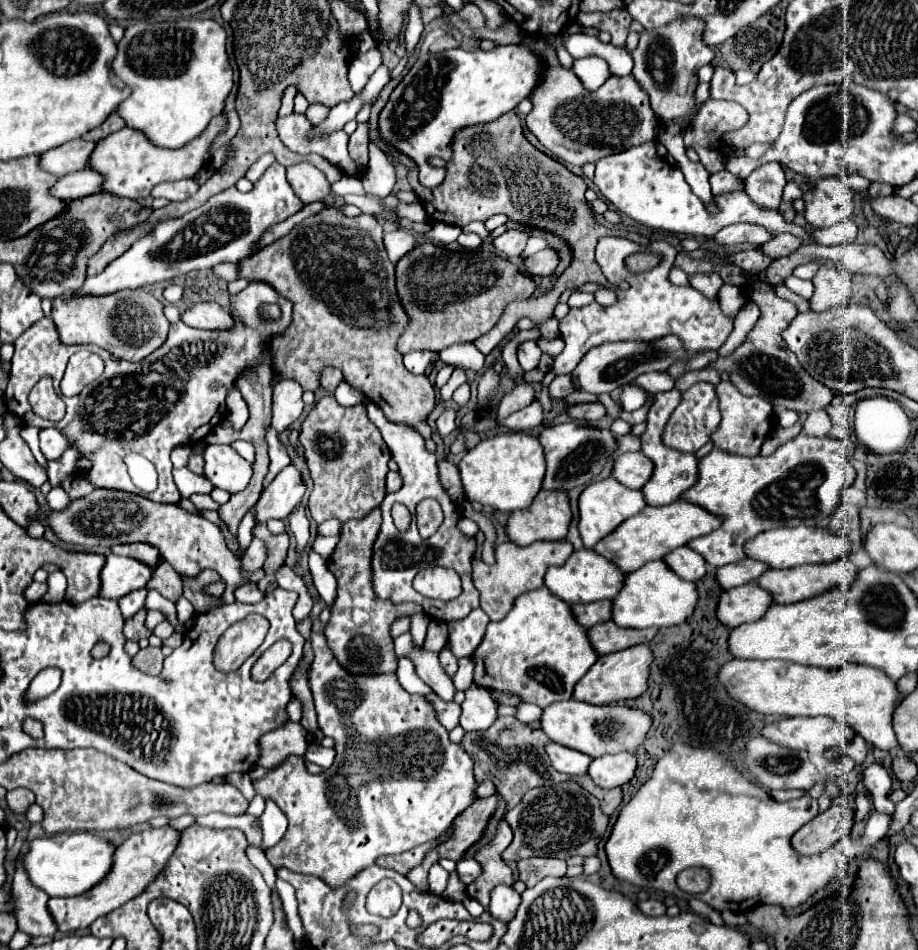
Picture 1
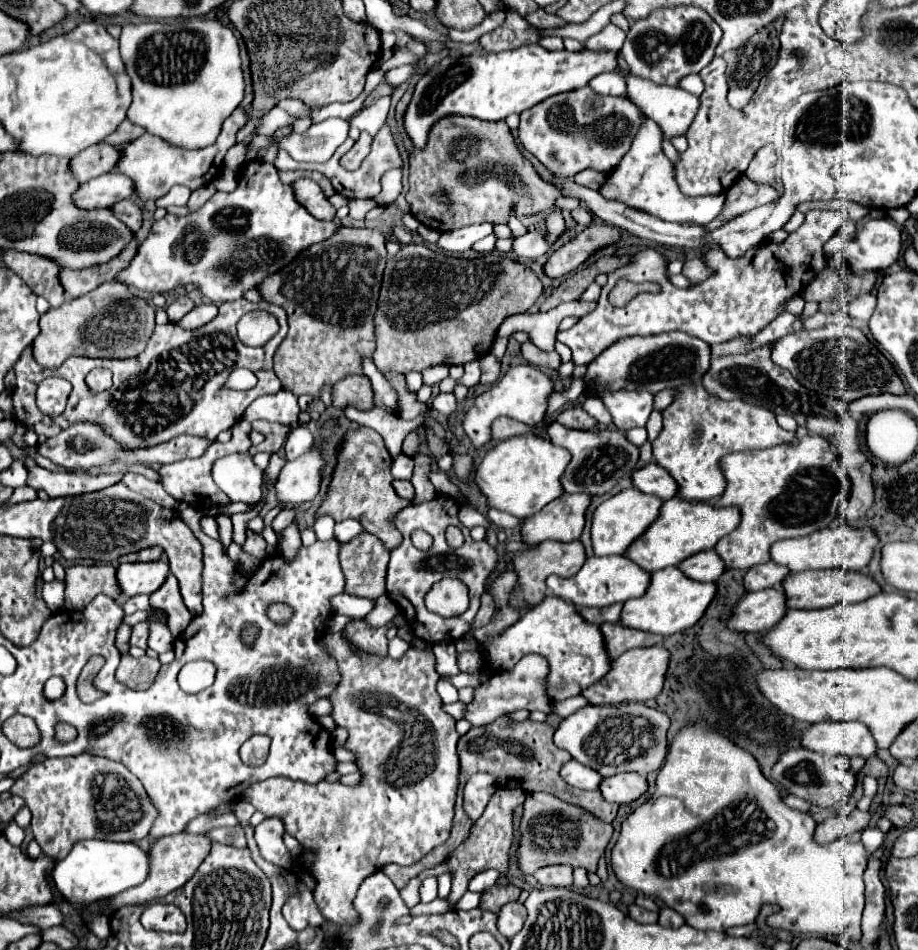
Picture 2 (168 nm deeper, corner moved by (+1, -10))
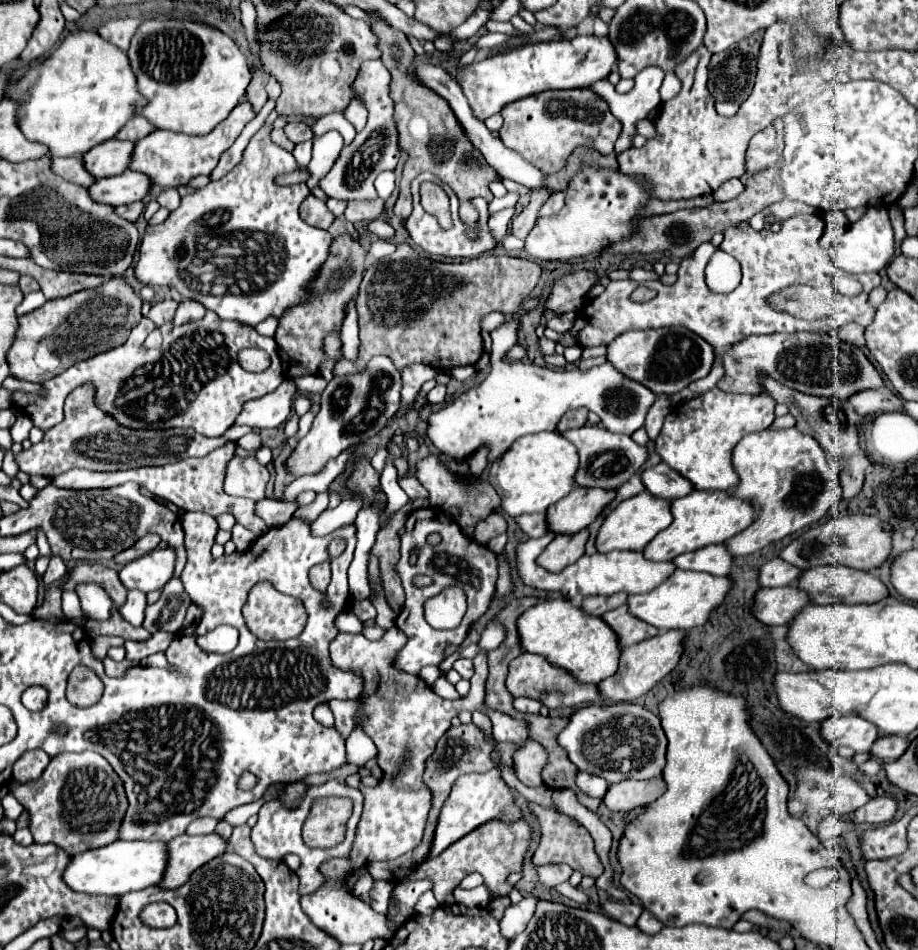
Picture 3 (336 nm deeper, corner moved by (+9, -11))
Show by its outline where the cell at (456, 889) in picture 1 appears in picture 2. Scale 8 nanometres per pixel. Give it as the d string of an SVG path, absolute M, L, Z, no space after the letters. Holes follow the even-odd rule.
M498 789L490 803L486 805L482 817L474 823L472 827L472 833L470 837L444 861L440 863L438 867L432 867L432 869L426 869L422 871L420 875L416 875L414 879L410 879L410 883L400 891L404 903L408 907L414 907L416 903L420 903L420 895L418 895L418 887L420 883L430 877L430 875L440 875L440 873L446 873L450 871L452 873L452 886L451 891L447 897L447 900L453 905L460 900L460 897L466 893L468 889L468 881L480 873L480 871L486 871L486 869L498 869L500 875L506 875L506 869L508 869L508 849L512 845L512 811L516 805L524 803L526 799L526 793L522 793L520 789Z

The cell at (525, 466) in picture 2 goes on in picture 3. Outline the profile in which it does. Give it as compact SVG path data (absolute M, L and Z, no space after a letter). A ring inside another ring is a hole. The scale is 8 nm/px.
M538 432L518 438L506 454L490 464L488 480L498 490L498 496L502 498L502 510L508 516L546 512L548 506L556 504L576 488L574 474L580 464L578 458L580 456L574 444L560 432Z

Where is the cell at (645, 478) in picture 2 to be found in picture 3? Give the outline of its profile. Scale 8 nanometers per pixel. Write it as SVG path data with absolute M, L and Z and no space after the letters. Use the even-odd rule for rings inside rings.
M666 462L646 468L642 472L642 482L650 494L658 498L666 498L666 500L682 498L694 490L692 482L688 482L682 474L672 470Z

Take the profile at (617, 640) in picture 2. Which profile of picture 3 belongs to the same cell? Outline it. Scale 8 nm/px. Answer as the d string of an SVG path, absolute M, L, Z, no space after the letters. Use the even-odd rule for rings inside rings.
M626 604L602 614L602 618L610 624L612 630L616 630L622 648L638 644L638 642L642 642L646 638L652 638L652 636L656 636L660 632L658 628L654 628L654 626L646 624L644 620L632 616Z

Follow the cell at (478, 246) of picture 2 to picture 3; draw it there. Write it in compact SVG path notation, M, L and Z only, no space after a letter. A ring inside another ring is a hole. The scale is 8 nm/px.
M504 208L500 212L494 212L488 220L488 226L492 230L492 234L498 236L498 240L502 240L506 236L506 230L508 230L508 222L512 220L514 216L514 208Z

